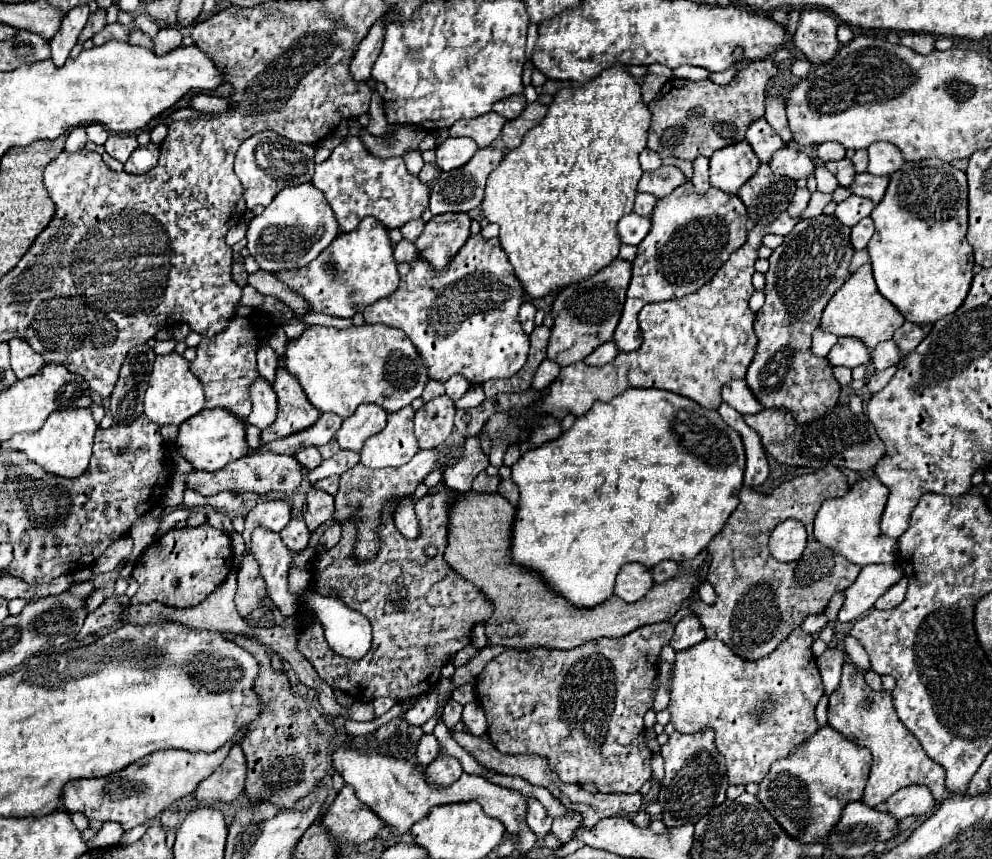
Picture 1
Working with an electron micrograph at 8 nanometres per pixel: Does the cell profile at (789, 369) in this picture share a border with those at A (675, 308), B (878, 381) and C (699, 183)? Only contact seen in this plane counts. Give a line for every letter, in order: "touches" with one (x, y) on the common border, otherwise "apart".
A: touches (755, 346)
B: apart
C: apart

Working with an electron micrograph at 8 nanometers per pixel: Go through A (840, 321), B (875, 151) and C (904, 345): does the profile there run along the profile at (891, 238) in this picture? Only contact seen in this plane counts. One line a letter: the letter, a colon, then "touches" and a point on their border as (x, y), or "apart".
A: touches (883, 296)
B: touches (898, 169)
C: touches (917, 323)

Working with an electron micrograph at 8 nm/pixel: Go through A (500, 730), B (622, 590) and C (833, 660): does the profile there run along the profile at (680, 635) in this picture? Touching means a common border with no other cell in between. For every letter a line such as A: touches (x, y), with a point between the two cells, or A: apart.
A: touches (672, 635)
B: apart
C: apart

